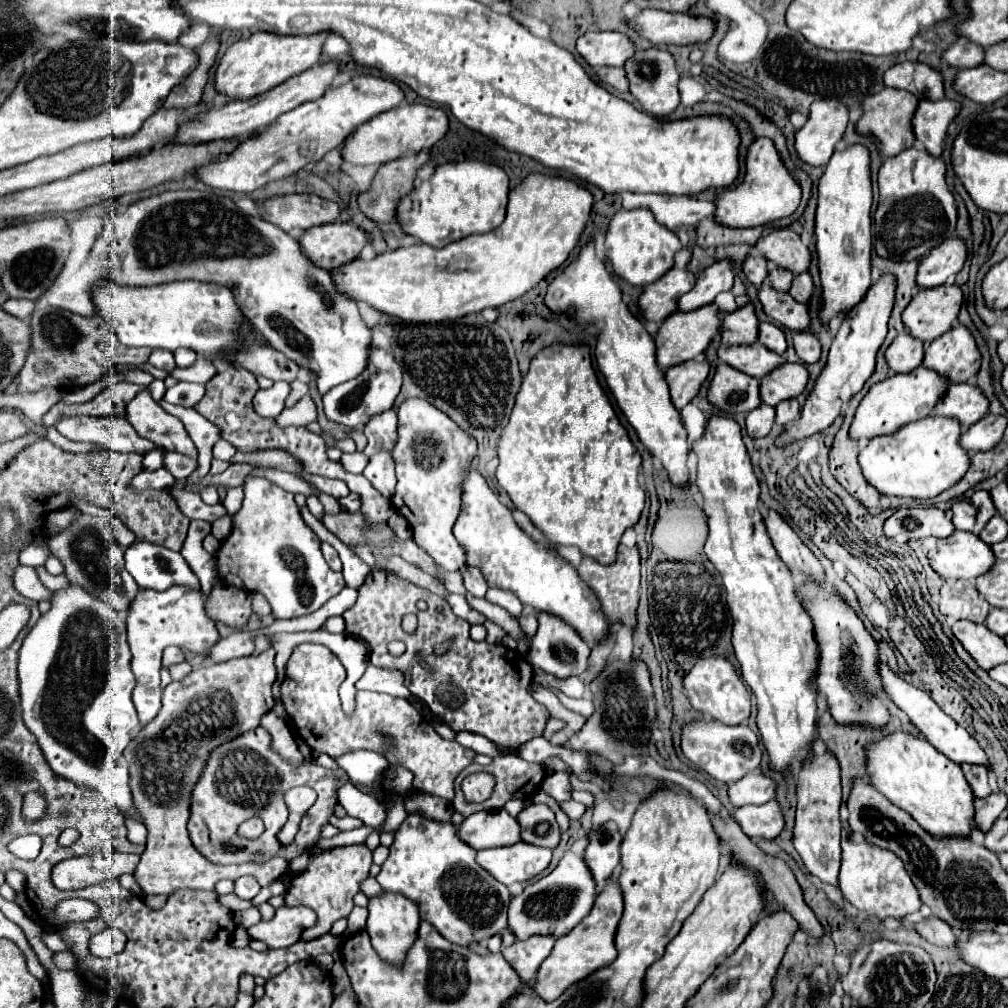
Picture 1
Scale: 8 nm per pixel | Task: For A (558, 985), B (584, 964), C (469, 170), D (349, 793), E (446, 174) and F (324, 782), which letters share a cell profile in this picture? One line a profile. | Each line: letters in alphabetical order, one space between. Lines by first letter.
A B
C E
D
F

